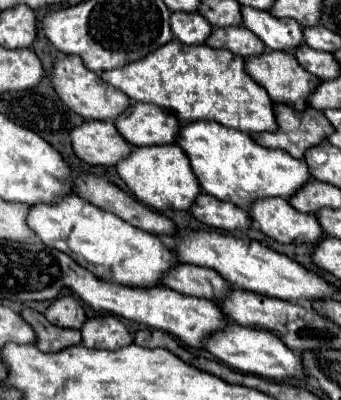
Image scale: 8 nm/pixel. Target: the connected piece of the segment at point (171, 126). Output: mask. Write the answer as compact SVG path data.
M132 102L114 124L122 138L132 146L174 144L174 136L180 128L172 112L144 102Z

